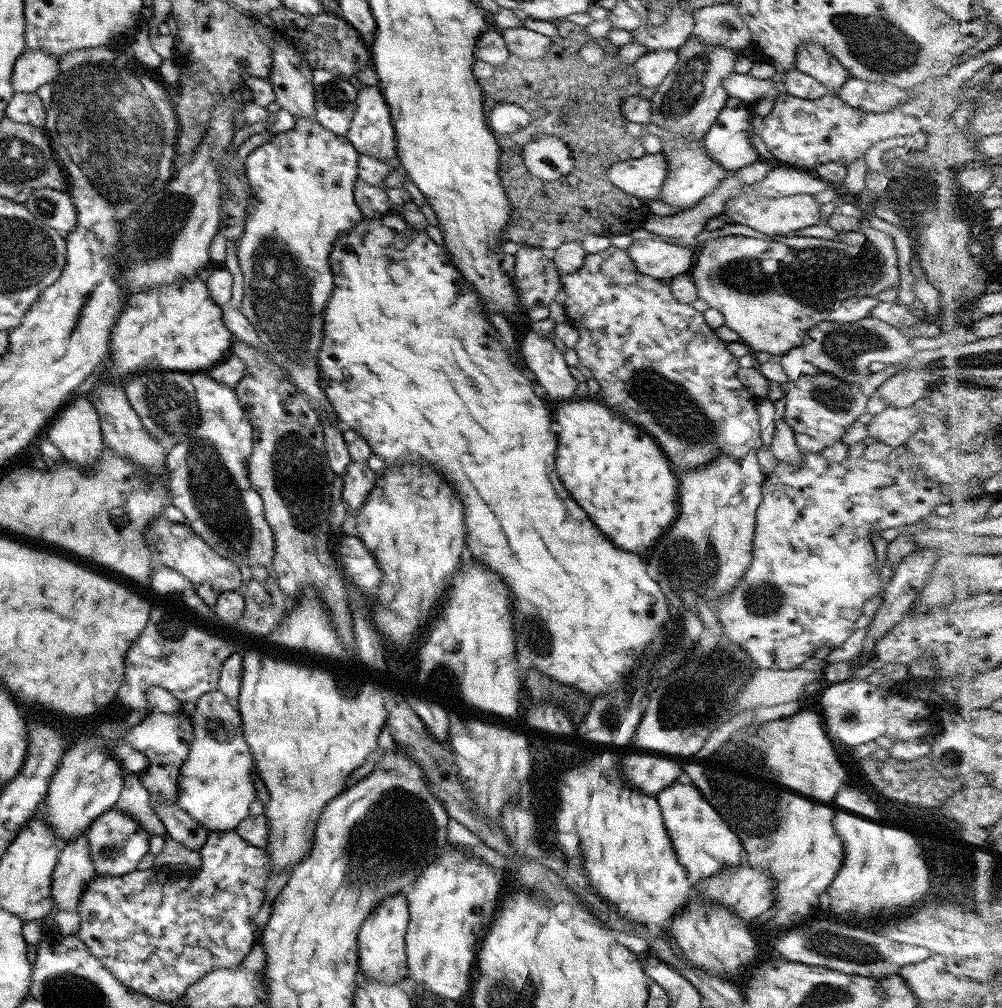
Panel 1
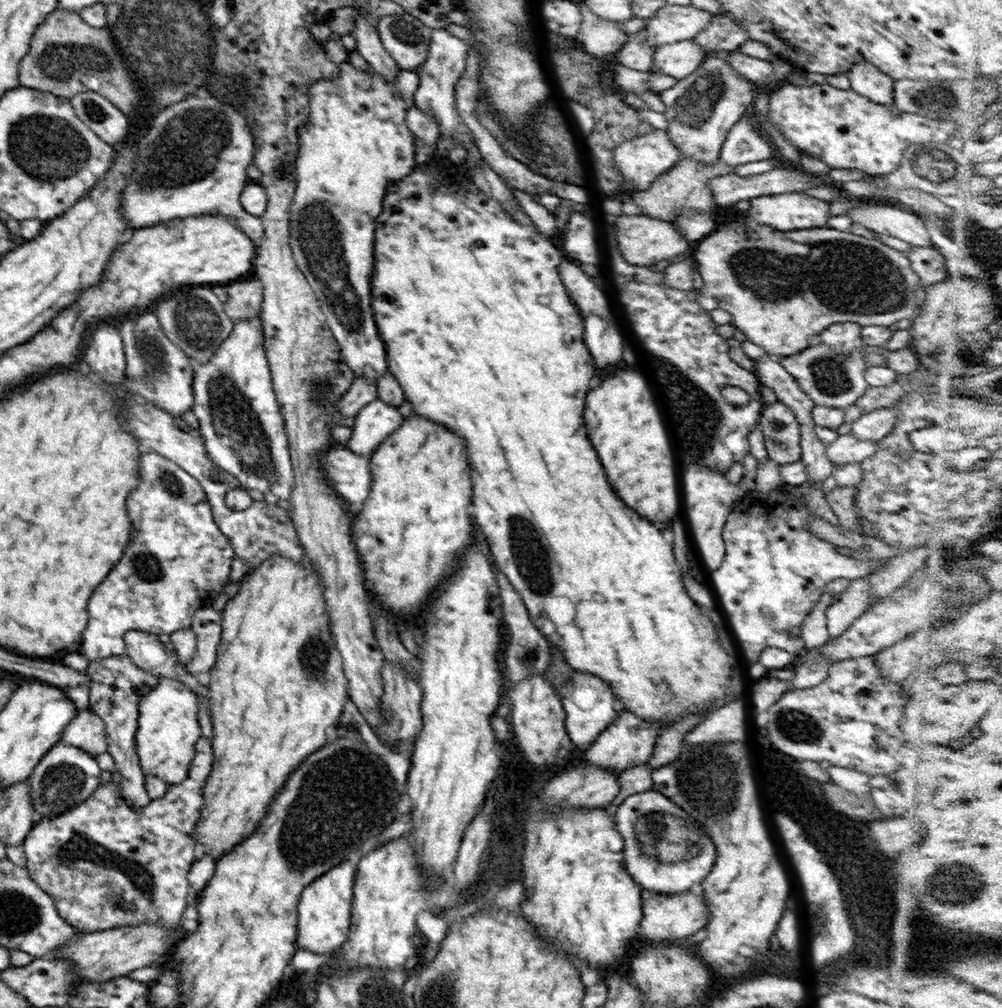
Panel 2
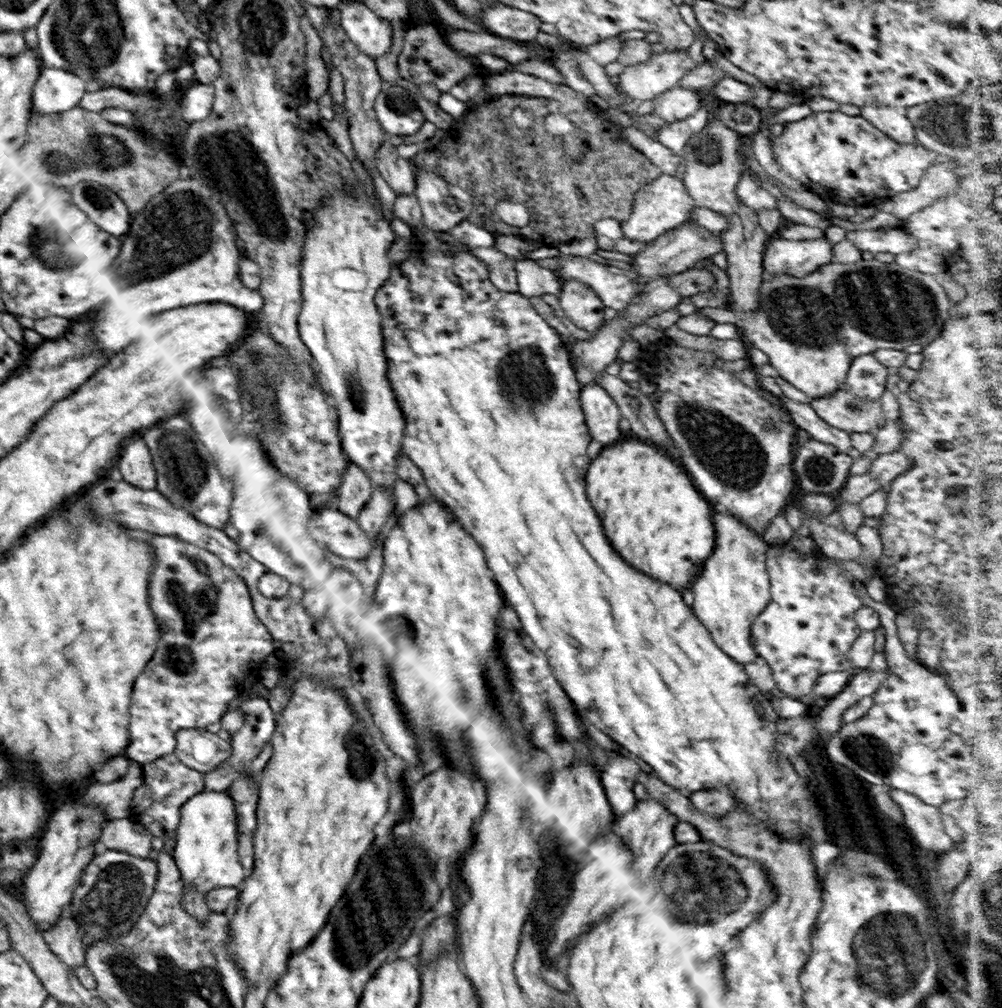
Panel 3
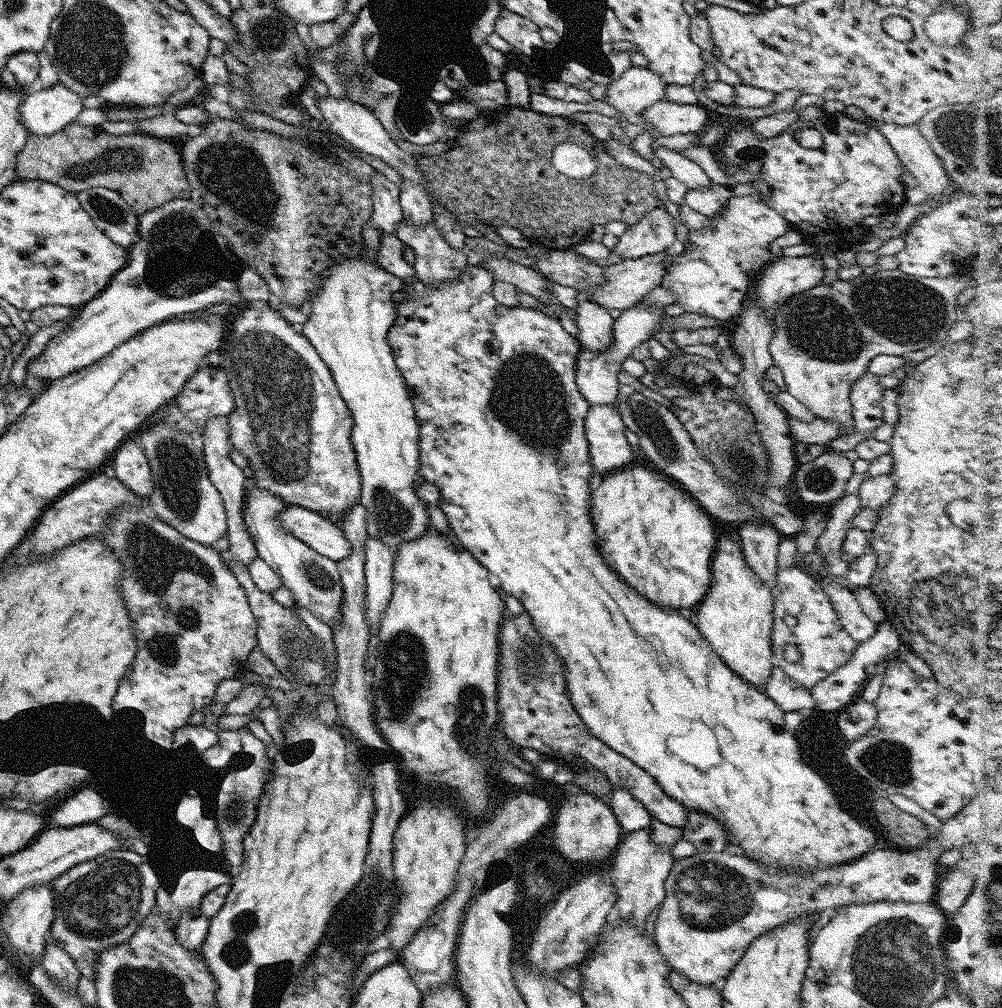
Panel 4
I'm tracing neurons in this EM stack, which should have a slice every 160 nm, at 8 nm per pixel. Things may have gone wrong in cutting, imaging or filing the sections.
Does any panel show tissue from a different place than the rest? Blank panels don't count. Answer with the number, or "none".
none

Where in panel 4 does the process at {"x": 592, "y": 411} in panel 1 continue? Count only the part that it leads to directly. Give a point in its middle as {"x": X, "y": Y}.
{"x": 656, "y": 536}

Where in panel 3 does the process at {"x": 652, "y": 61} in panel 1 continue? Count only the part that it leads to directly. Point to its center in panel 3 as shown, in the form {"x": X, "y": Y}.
{"x": 677, "y": 104}

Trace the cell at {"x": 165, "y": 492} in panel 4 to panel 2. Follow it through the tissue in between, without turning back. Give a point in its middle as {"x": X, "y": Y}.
{"x": 160, "y": 372}

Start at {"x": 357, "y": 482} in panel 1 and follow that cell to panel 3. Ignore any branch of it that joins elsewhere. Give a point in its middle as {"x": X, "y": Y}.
{"x": 372, "y": 519}

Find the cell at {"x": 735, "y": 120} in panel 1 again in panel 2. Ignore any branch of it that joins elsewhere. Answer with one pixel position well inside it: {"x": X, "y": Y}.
{"x": 746, "y": 143}

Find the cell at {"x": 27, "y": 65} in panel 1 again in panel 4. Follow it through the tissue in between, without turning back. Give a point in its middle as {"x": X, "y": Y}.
{"x": 45, "y": 112}

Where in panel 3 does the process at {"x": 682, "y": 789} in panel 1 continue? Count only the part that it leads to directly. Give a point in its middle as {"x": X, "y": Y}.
{"x": 706, "y": 895}

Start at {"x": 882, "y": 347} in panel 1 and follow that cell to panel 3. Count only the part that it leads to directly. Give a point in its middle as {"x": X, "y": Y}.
{"x": 843, "y": 411}

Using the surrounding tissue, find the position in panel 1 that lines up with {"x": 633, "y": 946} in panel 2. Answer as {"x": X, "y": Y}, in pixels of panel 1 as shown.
{"x": 686, "y": 950}

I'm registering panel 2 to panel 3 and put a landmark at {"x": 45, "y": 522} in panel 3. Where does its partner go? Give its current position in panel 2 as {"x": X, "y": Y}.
{"x": 12, "y": 420}

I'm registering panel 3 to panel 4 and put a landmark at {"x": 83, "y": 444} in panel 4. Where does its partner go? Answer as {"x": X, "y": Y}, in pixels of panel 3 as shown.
{"x": 89, "y": 451}

